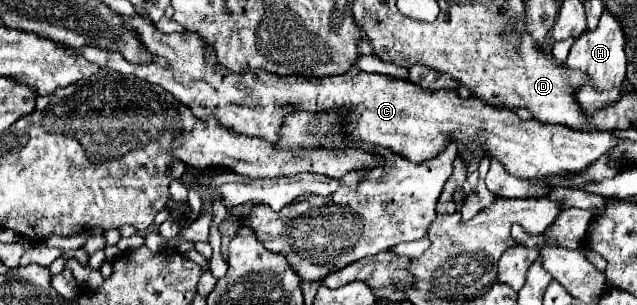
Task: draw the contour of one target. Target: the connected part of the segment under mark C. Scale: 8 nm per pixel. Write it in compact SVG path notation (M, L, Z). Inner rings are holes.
M137 16L137 18L125 18L125 22L139 34L139 38L145 42L147 50L151 54L159 54L165 56L169 60L169 68L157 66L157 70L137 70L135 64L123 60L121 54L111 54L107 50L95 48L95 46L85 46L81 50L73 50L69 48L69 52L81 54L85 56L89 62L95 62L97 66L105 66L111 70L117 70L121 74L133 74L141 80L147 80L151 84L159 84L163 86L167 92L171 92L181 104L189 106L193 110L193 114L201 120L205 120L205 116L217 116L217 120L221 120L221 124L225 124L225 128L233 128L233 132L243 132L245 136L257 136L257 138L265 138L271 144L275 144L275 140L279 140L279 128L283 124L283 118L279 118L279 114L285 116L295 110L307 110L307 112L321 112L321 110L329 110L335 106L349 106L351 112L345 120L345 136L353 136L355 140L365 140L365 142L373 142L373 144L381 144L387 146L391 150L395 150L397 154L405 156L411 162L423 162L433 158L449 140L457 140L457 142L481 142L485 144L485 150L491 156L497 156L509 174L517 176L517 178L527 178L527 180L547 180L553 176L553 180L559 182L569 182L569 186L573 186L573 180L561 174L579 174L581 170L589 168L589 164L597 162L601 158L601 154L611 154L611 150L619 144L619 138L615 136L615 132L583 132L583 130L571 130L567 126L561 124L543 124L539 120L519 120L515 112L511 110L503 110L503 108L493 108L489 104L483 104L477 98L469 98L469 100L459 100L455 90L423 90L407 80L397 80L397 78L389 78L383 74L369 74L363 72L359 68L351 68L345 74L335 74L335 76L325 76L325 78L307 78L307 76L277 76L277 74L267 74L267 72L253 72L253 76L249 74L233 74L229 70L213 70L205 64L203 60L203 44L205 40L197 34L197 32L187 32L187 34L163 34L159 32L147 18Z

